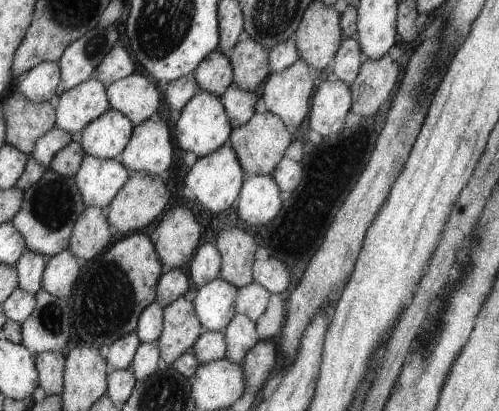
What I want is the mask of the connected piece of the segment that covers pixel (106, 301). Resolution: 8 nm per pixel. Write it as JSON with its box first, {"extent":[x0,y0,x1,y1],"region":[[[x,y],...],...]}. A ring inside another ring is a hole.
{"extent":[70,233,164,370],"region":[[[134,233],[120,239],[120,241],[116,241],[114,245],[111,245],[106,253],[98,256],[96,260],[90,261],[86,265],[86,273],[82,273],[81,280],[77,281],[77,285],[70,297],[75,342],[93,348],[108,345],[106,359],[112,370],[130,366],[136,350],[141,344],[141,339],[136,331],[137,321],[144,309],[148,308],[156,299],[157,283],[162,275],[164,275],[164,263],[158,257],[153,239],[146,233]]]}

